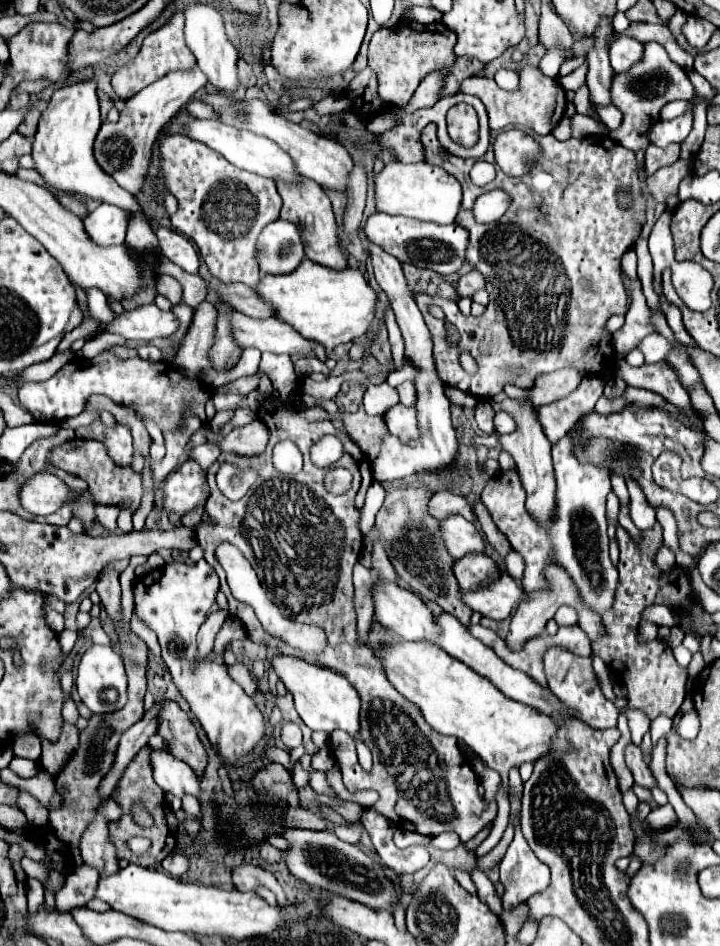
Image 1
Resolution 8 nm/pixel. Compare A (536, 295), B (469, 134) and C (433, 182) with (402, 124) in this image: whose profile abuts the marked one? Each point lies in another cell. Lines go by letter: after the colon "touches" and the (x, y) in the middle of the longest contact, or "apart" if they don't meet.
A: touches (422, 140)
B: touches (466, 103)
C: touches (409, 162)

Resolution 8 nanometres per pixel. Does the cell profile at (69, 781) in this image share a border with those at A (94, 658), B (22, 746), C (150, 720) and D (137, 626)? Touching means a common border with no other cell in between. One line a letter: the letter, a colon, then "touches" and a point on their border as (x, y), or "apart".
A: touches (126, 687)
B: apart
C: touches (115, 755)
D: touches (137, 635)

